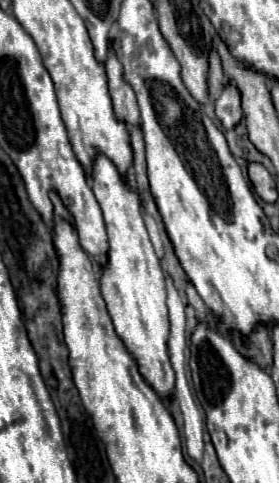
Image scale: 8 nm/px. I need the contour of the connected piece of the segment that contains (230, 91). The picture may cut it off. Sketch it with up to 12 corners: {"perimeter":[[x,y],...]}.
{"perimeter":[[233,84],[215,100],[215,116],[225,130],[243,118],[241,96]]}

